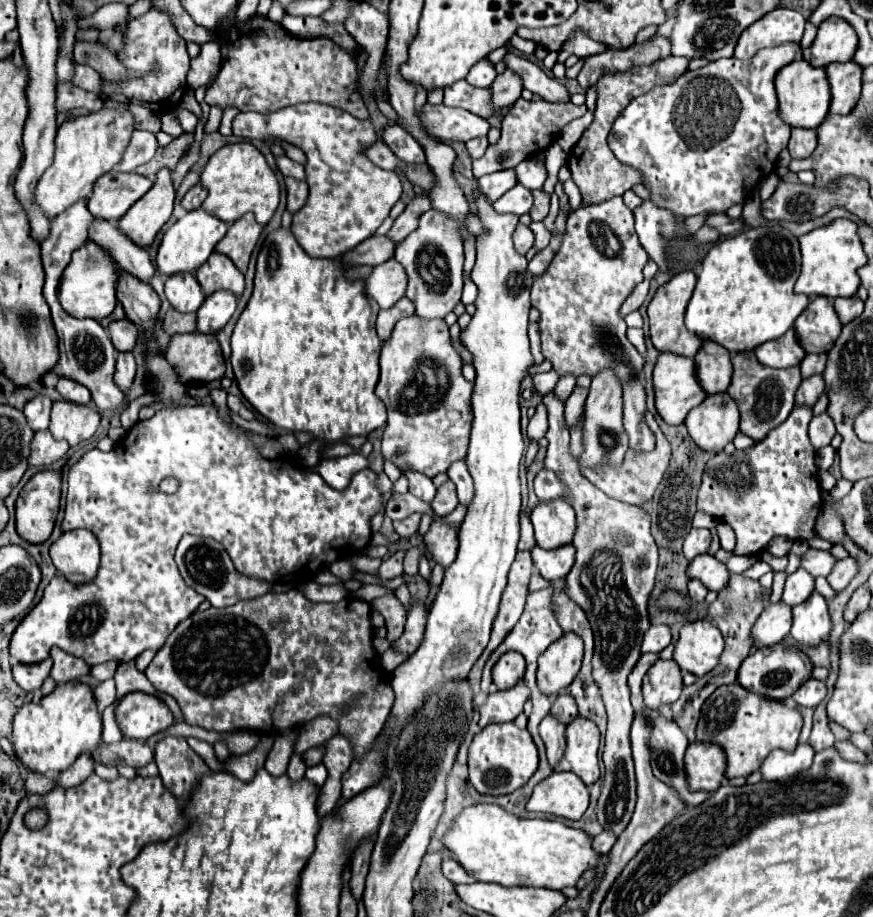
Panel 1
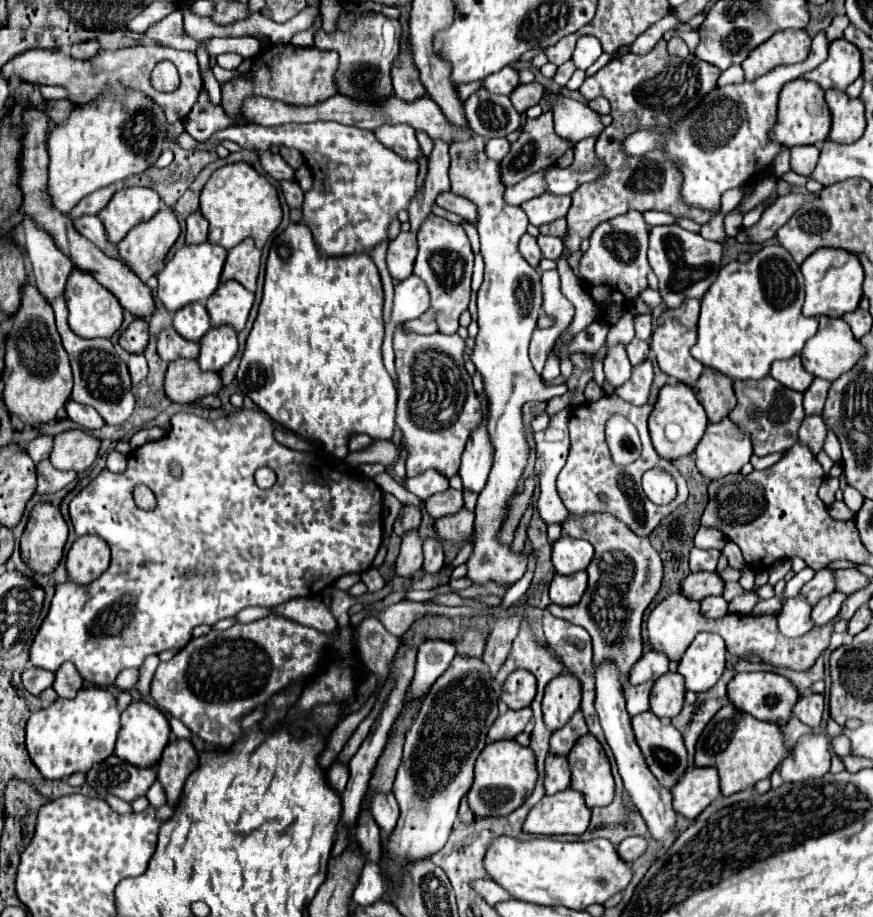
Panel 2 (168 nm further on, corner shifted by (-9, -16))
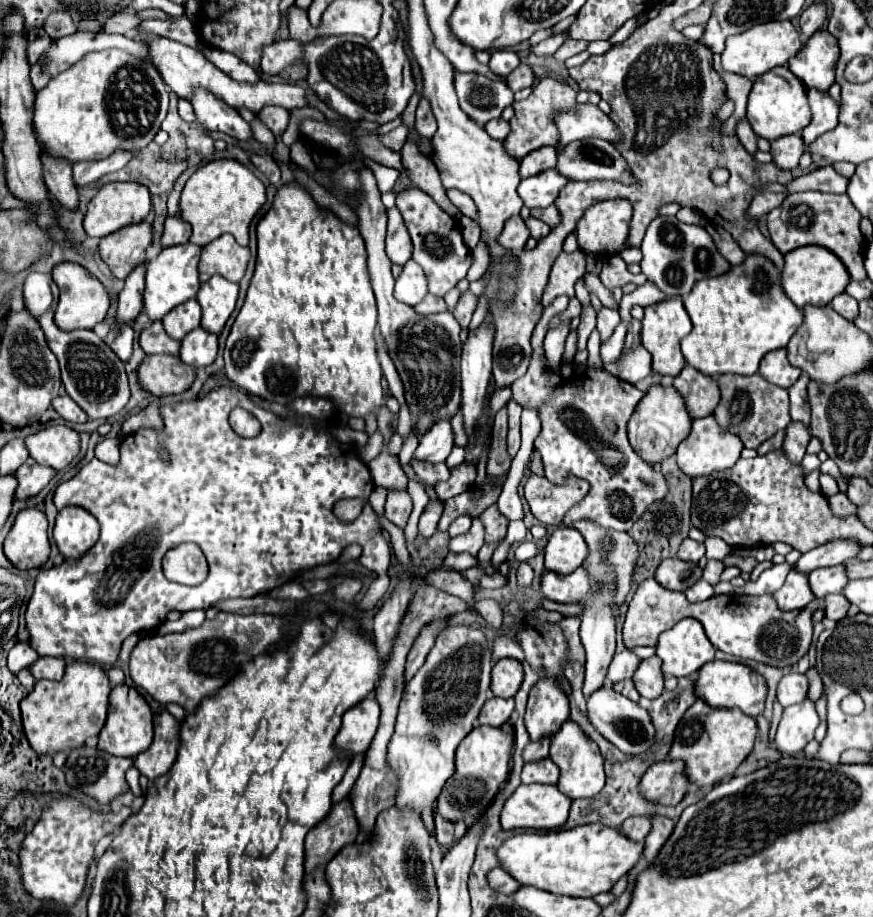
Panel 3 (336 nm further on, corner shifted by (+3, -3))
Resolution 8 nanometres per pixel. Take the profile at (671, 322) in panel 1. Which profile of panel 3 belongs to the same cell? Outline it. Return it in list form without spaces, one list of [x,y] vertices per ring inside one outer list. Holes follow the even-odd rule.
[[[668,297],[668,299],[644,309],[640,337],[642,337],[644,349],[648,349],[650,355],[652,355],[652,369],[656,373],[676,377],[684,369],[686,359],[680,351],[680,339],[686,337],[690,331],[692,331],[692,323],[690,323],[690,317],[684,309],[682,297]]]

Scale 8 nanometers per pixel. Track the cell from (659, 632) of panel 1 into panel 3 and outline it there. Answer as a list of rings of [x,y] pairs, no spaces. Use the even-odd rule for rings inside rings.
[[[624,649],[622,653],[616,653],[610,667],[608,667],[608,681],[616,683],[622,679],[630,679],[636,671],[636,667],[640,665],[640,657],[636,653],[632,653],[630,649]]]

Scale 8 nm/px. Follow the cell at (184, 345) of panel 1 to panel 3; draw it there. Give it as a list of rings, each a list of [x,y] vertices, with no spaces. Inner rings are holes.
[[[146,355],[138,367],[138,379],[154,397],[184,393],[196,379],[196,367],[188,367],[172,355]]]

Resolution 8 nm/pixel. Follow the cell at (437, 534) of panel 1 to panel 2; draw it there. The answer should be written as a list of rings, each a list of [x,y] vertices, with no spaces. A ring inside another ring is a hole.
[[[462,508],[456,514],[442,516],[440,520],[436,520],[436,534],[438,538],[450,542],[468,540],[472,534],[472,524],[474,524],[474,512]]]

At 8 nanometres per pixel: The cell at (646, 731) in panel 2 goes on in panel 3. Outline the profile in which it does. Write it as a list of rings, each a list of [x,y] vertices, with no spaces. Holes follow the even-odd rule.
[[[604,685],[602,689],[598,689],[588,697],[588,719],[602,737],[606,737],[612,745],[616,745],[626,755],[642,755],[644,751],[648,751],[648,747],[652,747],[656,739],[654,737],[656,729],[652,725],[650,713],[642,709],[638,703],[630,701],[628,697],[616,693],[610,685]]]

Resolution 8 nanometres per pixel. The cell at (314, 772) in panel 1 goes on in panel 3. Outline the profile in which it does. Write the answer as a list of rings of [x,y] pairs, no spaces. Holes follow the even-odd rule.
[[[368,695],[358,705],[348,709],[342,717],[342,727],[334,739],[334,747],[344,753],[348,761],[356,753],[366,753],[366,749],[372,743],[372,737],[376,735],[380,719],[380,707],[378,701]]]

